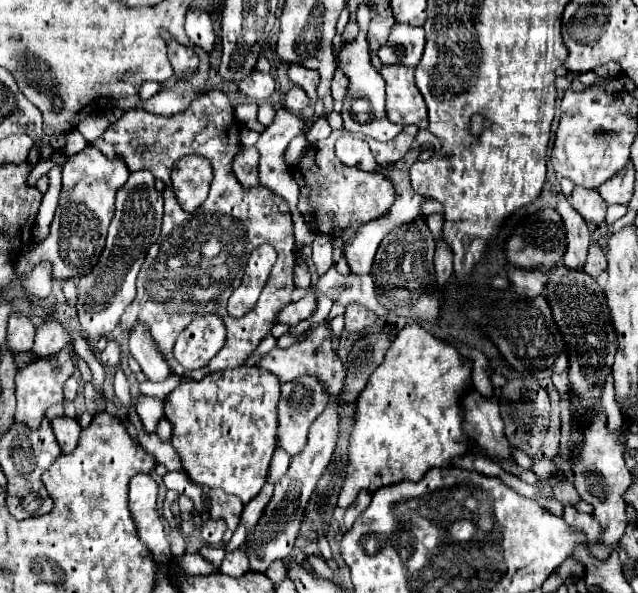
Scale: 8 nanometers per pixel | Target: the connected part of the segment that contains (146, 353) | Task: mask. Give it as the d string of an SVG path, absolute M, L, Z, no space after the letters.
M136 323L130 329L130 353L142 365L142 371L148 375L150 381L162 381L170 373L166 361L152 341L148 325L144 323Z

